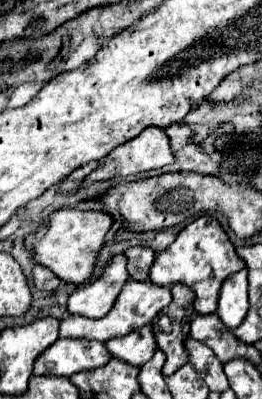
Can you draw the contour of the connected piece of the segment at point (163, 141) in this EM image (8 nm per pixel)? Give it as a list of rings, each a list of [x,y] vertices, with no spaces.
[[[149,126],[147,130],[143,130],[143,134],[135,136],[123,146],[117,146],[117,150],[111,150],[111,154],[107,154],[107,158],[103,158],[99,166],[81,182],[81,188],[115,176],[131,176],[161,168],[165,164],[171,164],[173,160],[175,158],[167,134],[155,126]]]

